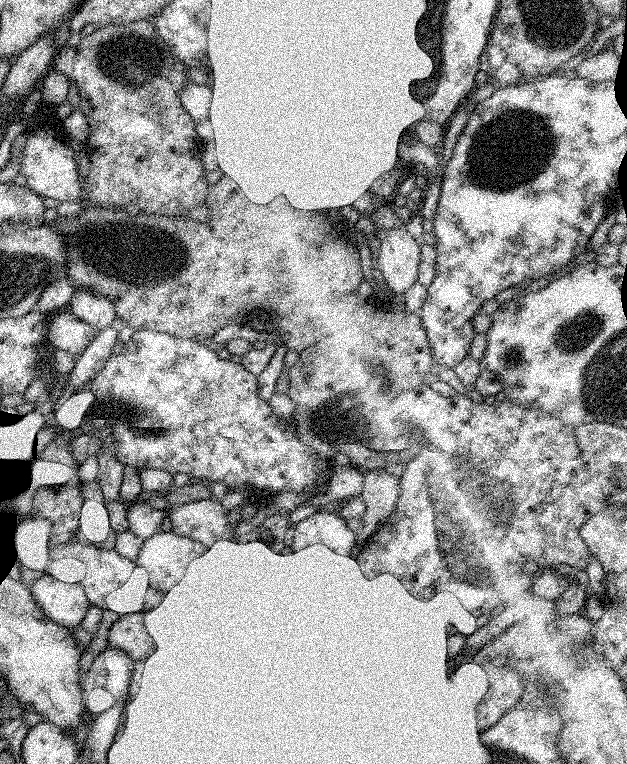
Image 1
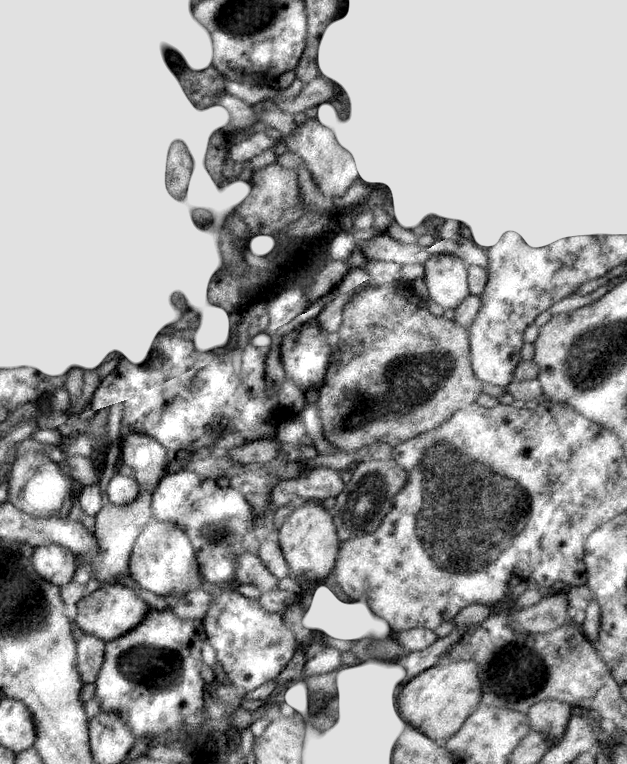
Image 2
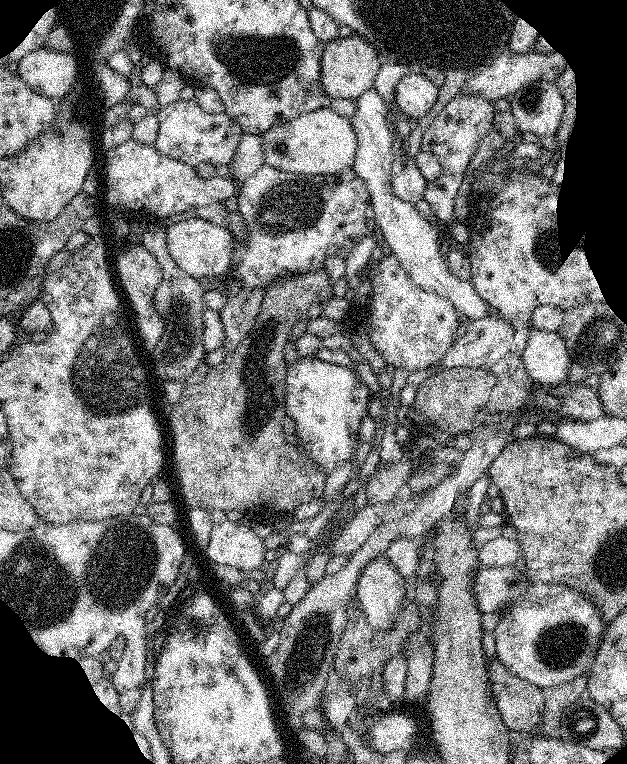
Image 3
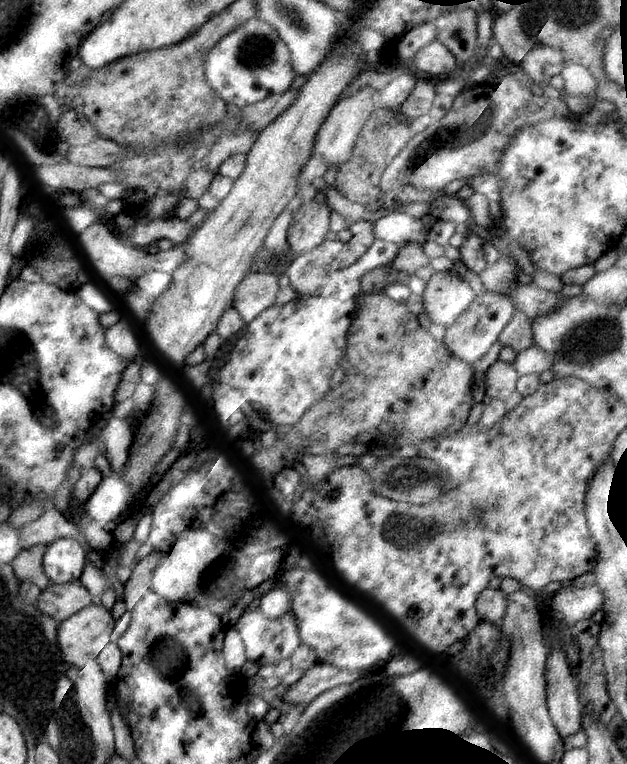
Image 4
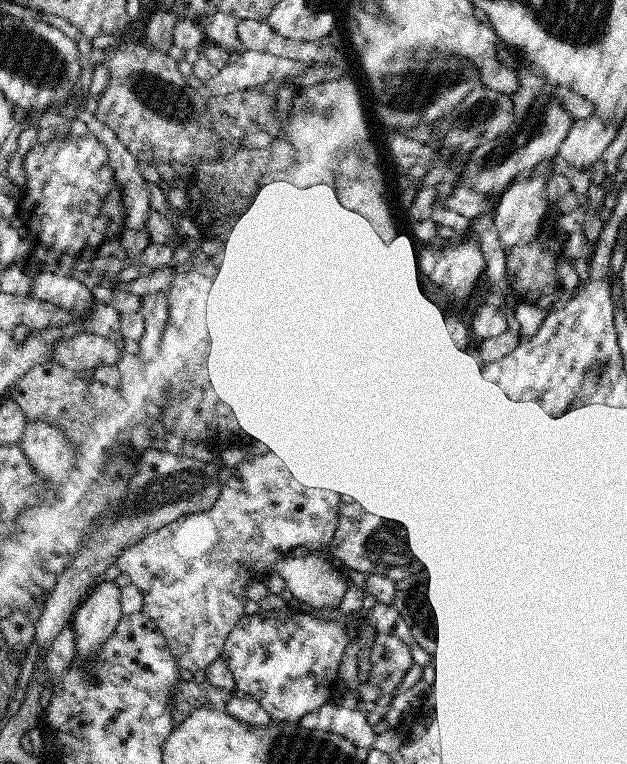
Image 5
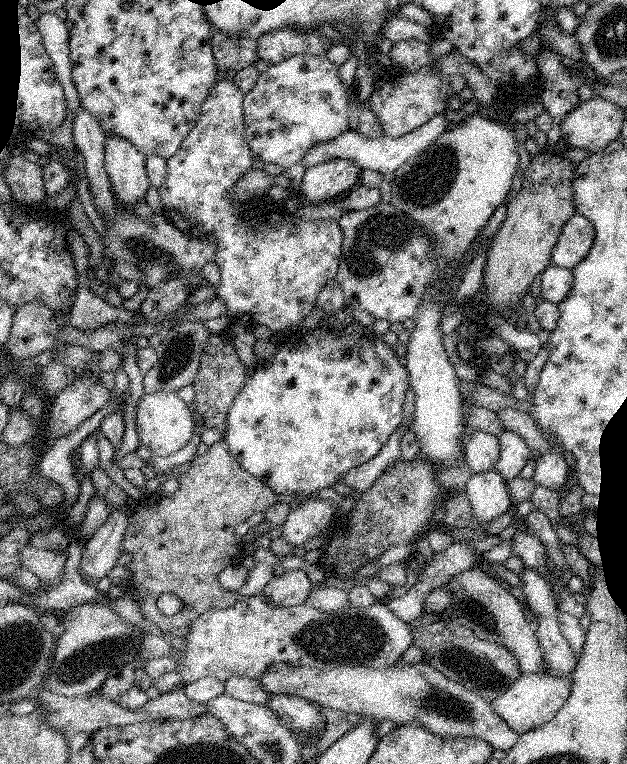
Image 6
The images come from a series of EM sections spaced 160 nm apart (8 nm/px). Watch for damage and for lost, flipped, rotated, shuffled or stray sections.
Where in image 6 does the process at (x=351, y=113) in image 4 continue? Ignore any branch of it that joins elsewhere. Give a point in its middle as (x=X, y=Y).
(x=293, y=588)

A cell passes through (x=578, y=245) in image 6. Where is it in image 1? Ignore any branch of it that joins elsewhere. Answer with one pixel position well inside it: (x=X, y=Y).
(x=62, y=600)

